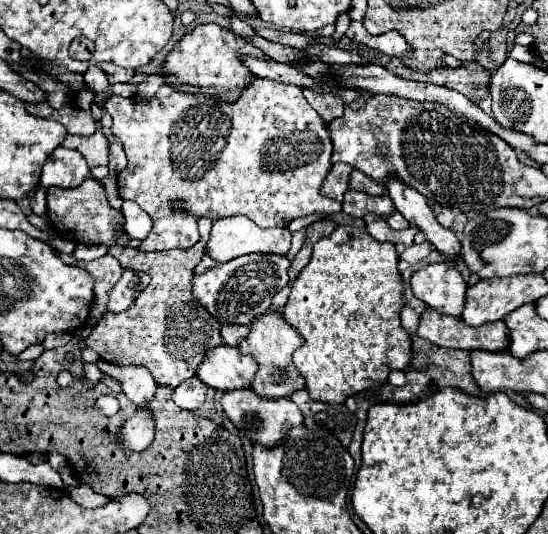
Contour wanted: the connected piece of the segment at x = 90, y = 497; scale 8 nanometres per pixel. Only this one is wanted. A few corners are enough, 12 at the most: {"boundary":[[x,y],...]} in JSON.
{"boundary":[[79,483],[69,497],[81,507],[101,507],[109,499]]}

